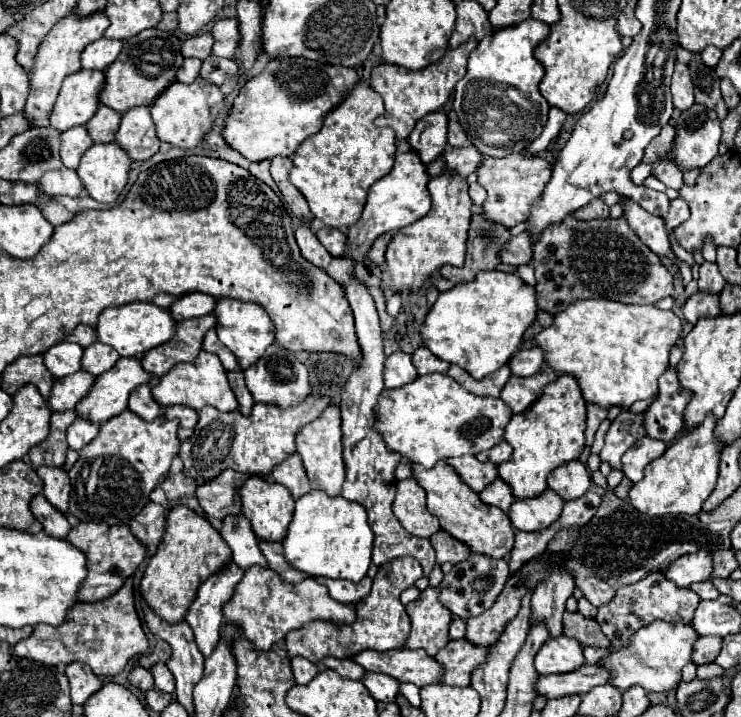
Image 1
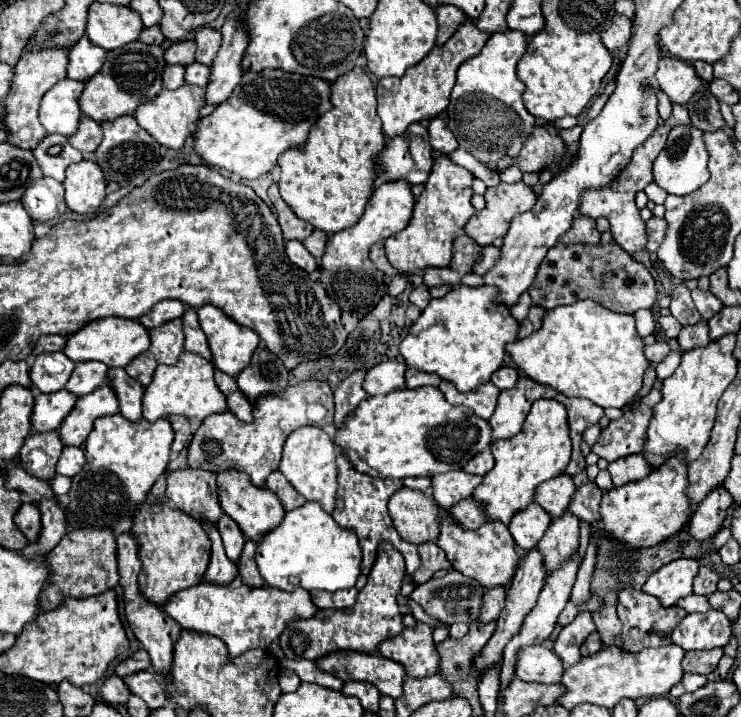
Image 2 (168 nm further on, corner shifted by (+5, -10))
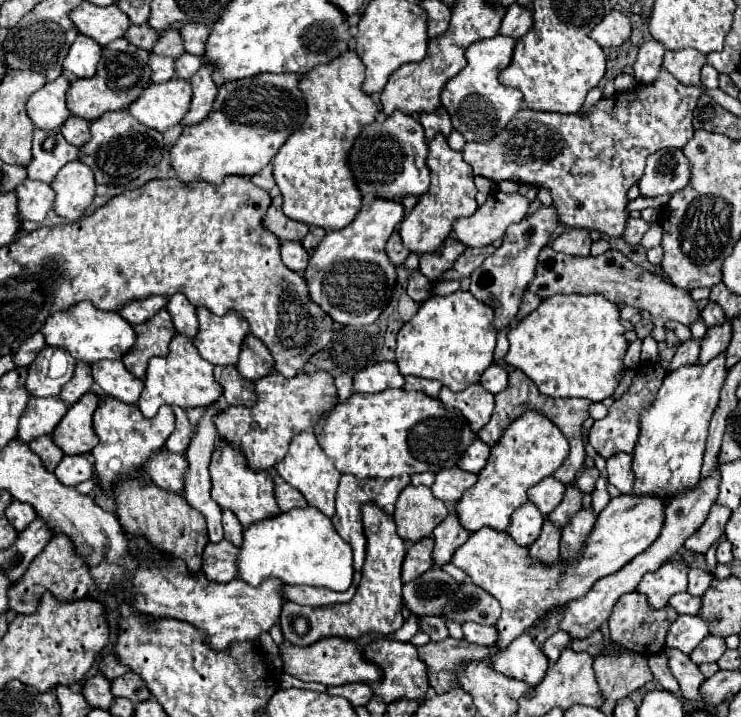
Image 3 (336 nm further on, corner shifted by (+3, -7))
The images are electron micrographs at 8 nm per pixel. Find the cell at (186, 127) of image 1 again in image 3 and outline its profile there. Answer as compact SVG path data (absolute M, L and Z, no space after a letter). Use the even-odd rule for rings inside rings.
M179 77L165 83L153 83L143 91L139 101L133 101L127 111L143 125L165 131L177 125L191 105L191 85Z

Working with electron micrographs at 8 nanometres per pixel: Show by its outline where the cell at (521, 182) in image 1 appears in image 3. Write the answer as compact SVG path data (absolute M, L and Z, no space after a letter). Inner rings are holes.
M495 191L473 215L455 221L453 235L465 247L485 247L501 239L509 225L519 223L527 215L527 209L529 201L519 193L507 195Z

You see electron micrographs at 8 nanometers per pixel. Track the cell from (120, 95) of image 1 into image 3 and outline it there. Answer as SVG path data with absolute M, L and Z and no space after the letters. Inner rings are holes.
M115 39L103 47L103 57L97 65L97 73L89 79L75 79L67 91L67 109L71 115L95 121L107 111L127 109L139 93L151 83L151 69L147 65L149 51L131 45L127 39Z

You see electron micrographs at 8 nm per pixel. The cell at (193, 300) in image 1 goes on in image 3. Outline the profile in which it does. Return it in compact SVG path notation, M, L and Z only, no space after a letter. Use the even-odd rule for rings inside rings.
M155 295L155 297L143 299L143 301L131 301L131 305L123 305L123 309L119 309L119 315L127 323L137 325L137 323L143 323L143 321L151 319L165 305L167 305L167 297Z

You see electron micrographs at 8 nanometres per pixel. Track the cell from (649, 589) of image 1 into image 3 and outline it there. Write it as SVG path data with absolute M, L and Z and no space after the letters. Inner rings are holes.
M633 591L633 593L625 593L623 597L619 597L619 601L613 607L613 613L609 617L609 633L611 633L611 641L617 643L619 647L625 647L629 651L637 651L641 655L647 653L661 653L665 649L665 635L671 627L671 623L677 619L675 609L671 609L671 605L655 611L649 607L647 599Z

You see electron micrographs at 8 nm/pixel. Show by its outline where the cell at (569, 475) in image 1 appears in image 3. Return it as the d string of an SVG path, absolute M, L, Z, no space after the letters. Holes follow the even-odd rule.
M547 477L547 479L539 481L537 485L533 485L527 491L527 495L529 495L529 501L541 511L541 515L547 517L563 499L563 491L565 491L563 483L559 483L553 477Z

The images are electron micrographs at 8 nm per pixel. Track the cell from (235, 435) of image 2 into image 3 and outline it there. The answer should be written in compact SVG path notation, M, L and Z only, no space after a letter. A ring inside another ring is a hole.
M233 365L215 367L215 379L223 387L223 397L227 405L237 405L223 409L215 417L215 427L219 431L219 437L240 447L244 455L247 455L249 467L255 471L273 469L273 465L285 457L287 445L291 443L295 431L311 431L319 421L319 417L327 409L333 409L339 401L335 393L333 377L325 371L299 373L291 379L279 373L271 373L261 381L257 381L257 397L255 397L255 383L243 379L237 367Z

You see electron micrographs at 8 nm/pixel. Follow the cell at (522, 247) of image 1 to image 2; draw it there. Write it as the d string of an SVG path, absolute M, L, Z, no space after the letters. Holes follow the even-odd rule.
M485 246L483 252L481 252L479 262L473 266L473 272L483 276L489 268L493 268L493 264L499 260L499 256L501 256L501 250L499 250L499 248L495 248L495 246Z

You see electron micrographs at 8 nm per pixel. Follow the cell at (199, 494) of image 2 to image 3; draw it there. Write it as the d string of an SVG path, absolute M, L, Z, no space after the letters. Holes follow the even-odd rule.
M169 451L153 453L143 465L143 471L159 487L173 493L183 493L183 477L187 471L187 461L183 455L173 455Z

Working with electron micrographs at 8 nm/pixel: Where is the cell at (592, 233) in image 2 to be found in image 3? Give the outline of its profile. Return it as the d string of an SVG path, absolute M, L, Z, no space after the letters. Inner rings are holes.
M569 229L565 233L561 233L553 245L551 245L555 251L559 253L565 253L565 255L579 255L579 257L585 257L589 255L589 249L591 249L591 239L589 239L589 231L585 229Z

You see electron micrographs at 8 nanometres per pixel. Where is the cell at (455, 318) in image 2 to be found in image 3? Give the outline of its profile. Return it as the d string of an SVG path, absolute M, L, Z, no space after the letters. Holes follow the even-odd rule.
M455 291L455 293L443 295L443 297L431 295L413 315L413 319L401 327L401 331L397 335L399 373L403 377L415 375L415 377L423 377L423 379L437 379L453 391L463 391L463 389L467 389L467 385L473 385L479 381L489 393L493 393L493 395L501 393L507 387L507 371L501 365L491 365L493 349L495 349L495 335L497 335L495 329L491 327L491 321L493 321L493 309L489 305L477 301L475 297L471 297L469 291Z

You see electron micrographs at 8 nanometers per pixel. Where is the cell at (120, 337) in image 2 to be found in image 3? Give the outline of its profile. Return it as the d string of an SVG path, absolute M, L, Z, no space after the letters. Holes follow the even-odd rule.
M89 301L73 305L71 309L67 309L67 313L51 315L45 321L41 333L49 347L67 349L77 361L87 361L87 363L101 359L121 359L135 343L133 327L127 321L123 321L119 313L99 311Z

